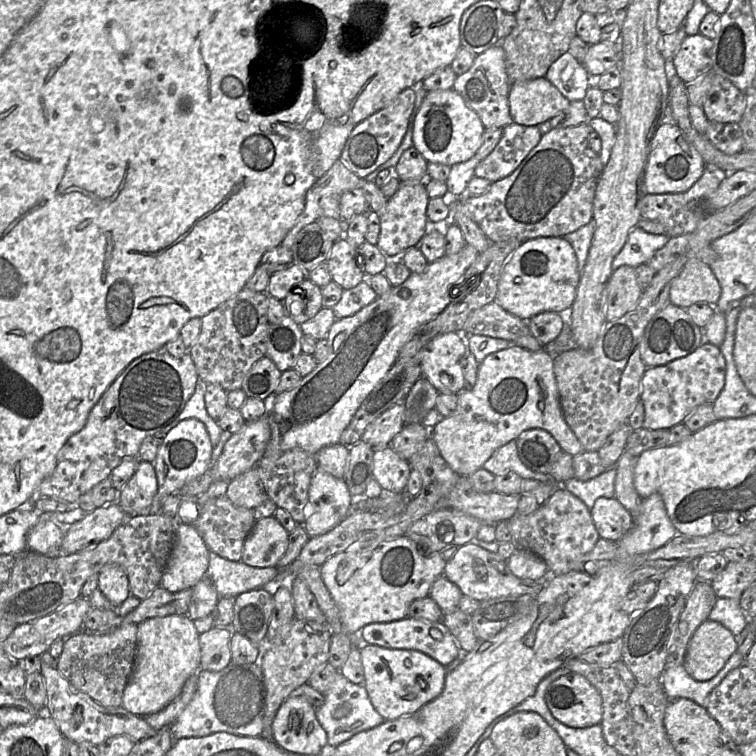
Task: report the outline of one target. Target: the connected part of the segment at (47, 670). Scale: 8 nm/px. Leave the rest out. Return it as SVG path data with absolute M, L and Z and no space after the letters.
M42 663L41 674L47 690L46 705L43 709L55 720L65 739L76 744L90 742L98 746L113 736L127 736L137 743L158 733L144 717L133 715L122 706L104 707L86 693L78 691L60 674L57 667Z

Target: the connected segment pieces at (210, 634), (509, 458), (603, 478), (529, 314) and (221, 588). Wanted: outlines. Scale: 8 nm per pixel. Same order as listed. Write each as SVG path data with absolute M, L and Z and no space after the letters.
M213 627L200 634L200 669L221 671L231 662L230 641L234 631L231 627Z
M516 439L499 447L483 464L482 468L494 476L515 472L522 479L533 479L543 483L552 482L549 474L535 472L522 463L518 456Z
M612 467L587 481L581 481L573 477L564 482L562 487L578 497L591 510L598 498L615 497L615 478L616 468Z
M538 237L522 242L503 266L494 302L512 315L529 321L541 312L571 308L581 272L575 251L563 237Z
M210 551L206 576L212 581L220 597L234 598L250 590L264 588L272 591L276 586L281 586L282 584L277 584L275 580L278 571L280 570L277 567L258 568L249 566L242 561L231 561Z

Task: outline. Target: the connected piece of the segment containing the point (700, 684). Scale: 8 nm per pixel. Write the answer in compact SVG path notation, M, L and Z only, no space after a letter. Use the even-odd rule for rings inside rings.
M739 652L731 655L724 667L710 680L697 681L693 679L683 664L668 667L662 674L662 686L669 700L687 698L700 706L707 708L708 696L717 687L727 674L744 664L746 657Z

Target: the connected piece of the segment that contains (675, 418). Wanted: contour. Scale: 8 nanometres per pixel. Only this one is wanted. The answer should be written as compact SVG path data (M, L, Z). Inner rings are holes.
M704 341L692 353L671 362L647 367L641 380L640 400L643 402L645 429L670 429L684 423L695 408L713 403L725 384L726 362L720 347Z

